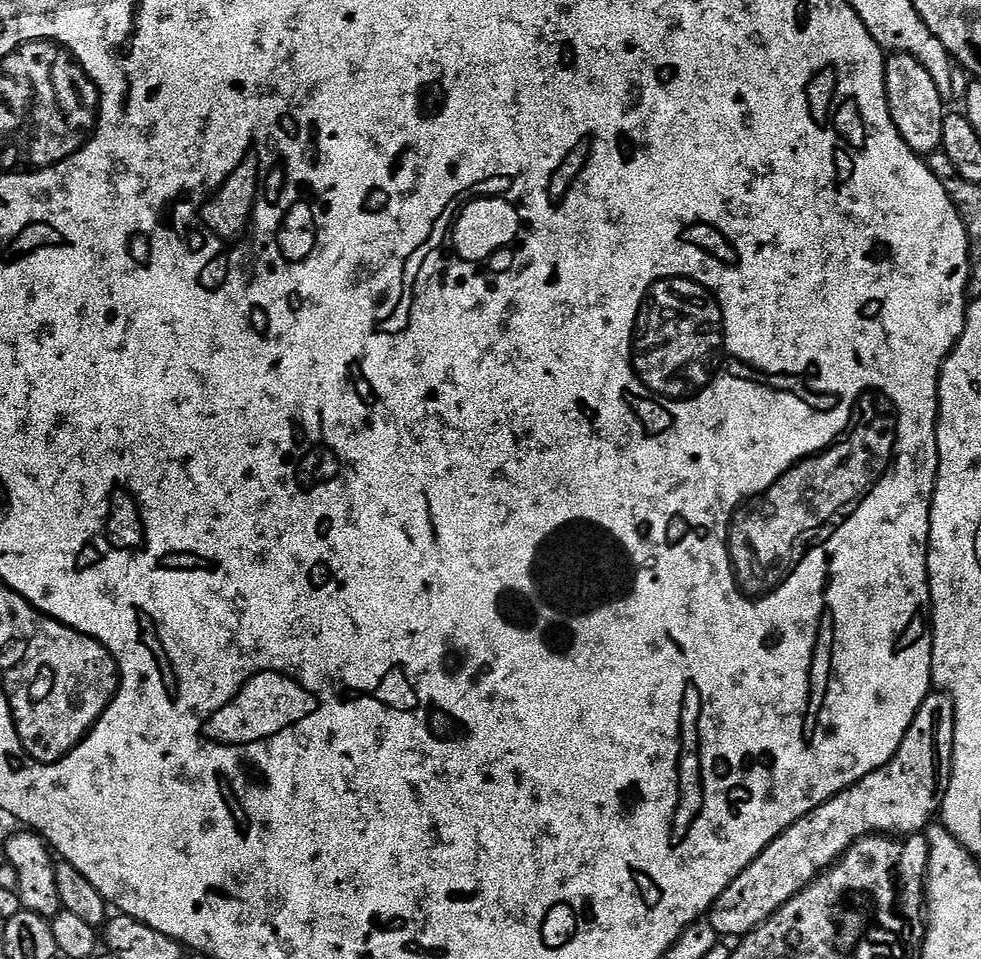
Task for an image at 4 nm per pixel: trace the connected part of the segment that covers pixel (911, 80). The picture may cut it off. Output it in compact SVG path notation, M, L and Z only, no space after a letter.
M897 52L885 59L884 81L890 118L894 118L894 126L898 126L898 134L902 134L906 146L925 158L941 151L946 102L942 94L938 94L938 86L934 86L934 78L930 78L926 66L922 66L922 62L910 54Z

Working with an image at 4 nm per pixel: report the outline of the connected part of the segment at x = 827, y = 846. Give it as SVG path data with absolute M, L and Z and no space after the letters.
M943 690L929 692L922 706L916 712L910 730L906 730L906 738L902 738L902 746L898 746L896 756L886 762L878 770L866 774L857 784L851 784L834 798L830 798L822 806L818 806L808 816L803 816L794 826L790 826L714 902L714 906L707 914L707 921L714 926L717 937L736 936L743 938L753 932L760 924L765 924L783 904L790 902L807 884L813 884L817 876L828 871L841 856L847 852L851 844L855 844L864 836L873 834L920 834L933 823L942 798L948 789L952 777L952 751L954 750L954 702L952 697Z

